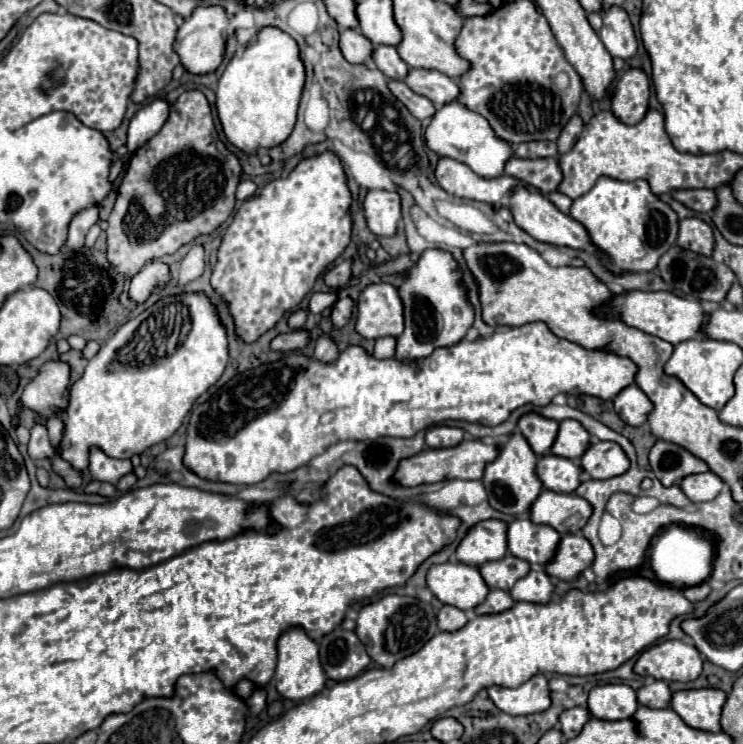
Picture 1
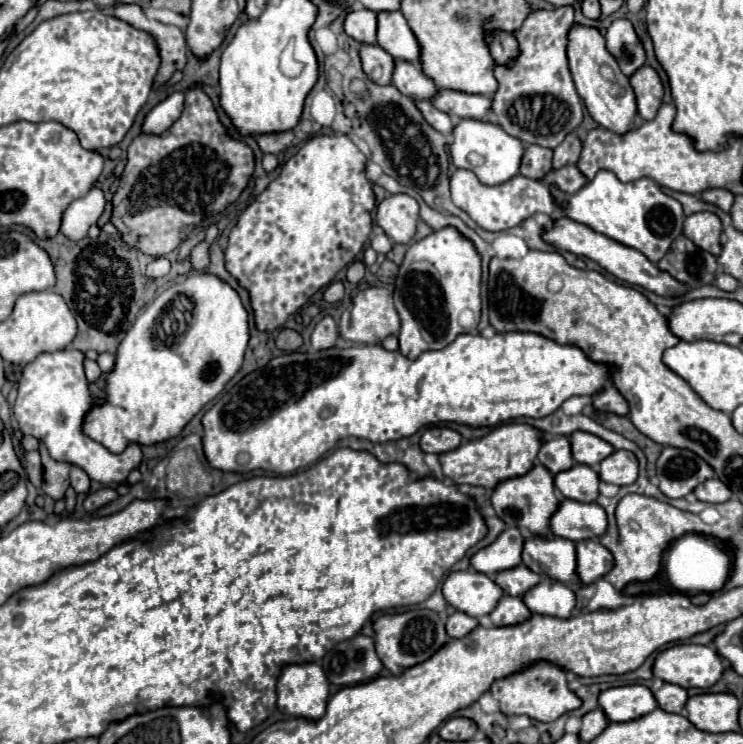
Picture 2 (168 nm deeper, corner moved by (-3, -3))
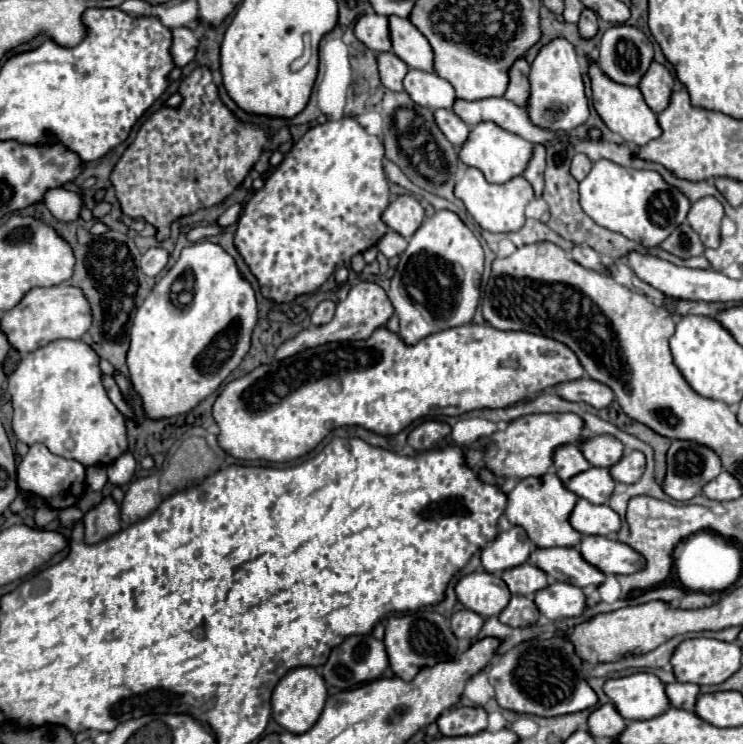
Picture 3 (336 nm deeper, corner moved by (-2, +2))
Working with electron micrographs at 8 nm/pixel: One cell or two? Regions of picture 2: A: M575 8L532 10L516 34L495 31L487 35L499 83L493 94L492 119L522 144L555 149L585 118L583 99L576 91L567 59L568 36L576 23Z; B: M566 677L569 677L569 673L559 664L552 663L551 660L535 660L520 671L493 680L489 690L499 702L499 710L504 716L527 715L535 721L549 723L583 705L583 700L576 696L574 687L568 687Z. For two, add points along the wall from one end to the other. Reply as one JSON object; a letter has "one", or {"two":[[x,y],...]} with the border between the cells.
{"A":{"two":[[514,34],[513,37],[518,45],[518,56],[506,65],[496,64]]},"B":"one"}

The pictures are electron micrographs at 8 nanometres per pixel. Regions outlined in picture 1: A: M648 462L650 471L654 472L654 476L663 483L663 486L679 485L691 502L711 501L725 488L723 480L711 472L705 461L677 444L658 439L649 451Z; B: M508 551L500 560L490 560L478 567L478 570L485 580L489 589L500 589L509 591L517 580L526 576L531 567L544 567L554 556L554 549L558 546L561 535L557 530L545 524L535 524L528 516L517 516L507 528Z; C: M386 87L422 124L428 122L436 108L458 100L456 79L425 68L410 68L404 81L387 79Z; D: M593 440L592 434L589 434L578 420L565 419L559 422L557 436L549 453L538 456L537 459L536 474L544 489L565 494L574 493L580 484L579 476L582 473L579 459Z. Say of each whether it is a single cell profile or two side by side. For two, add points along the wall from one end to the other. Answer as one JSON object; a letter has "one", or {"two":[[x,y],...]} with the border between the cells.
{"A":{"two":[[709,470],[689,473],[677,484]]},"B":{"two":[[508,551],[524,559],[531,566]]},"C":{"two":[[403,81],[415,92],[424,95],[436,107]]},"D":{"two":[[549,453],[564,457],[578,460]]}}

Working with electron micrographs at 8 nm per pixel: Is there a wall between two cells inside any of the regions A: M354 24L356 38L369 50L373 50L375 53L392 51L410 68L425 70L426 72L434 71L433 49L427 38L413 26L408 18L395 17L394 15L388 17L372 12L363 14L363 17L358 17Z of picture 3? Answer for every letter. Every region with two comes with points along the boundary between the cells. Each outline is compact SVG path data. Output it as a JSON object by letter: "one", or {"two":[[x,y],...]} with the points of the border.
{"A":{"two":[[388,17],[388,37],[391,50]]}}

